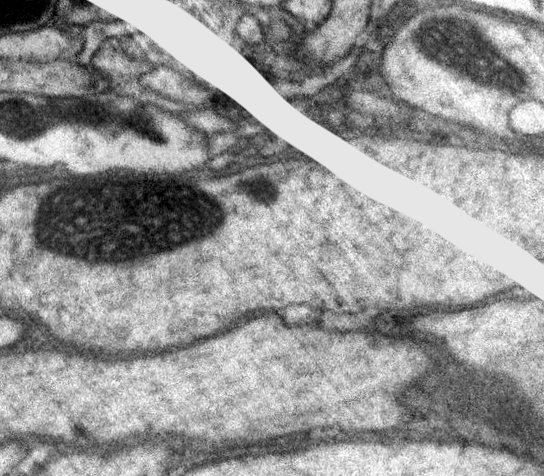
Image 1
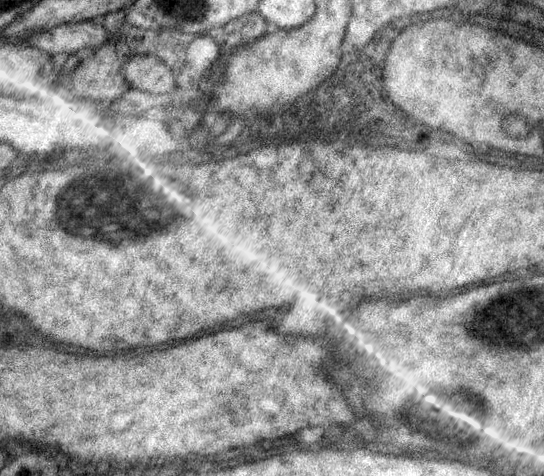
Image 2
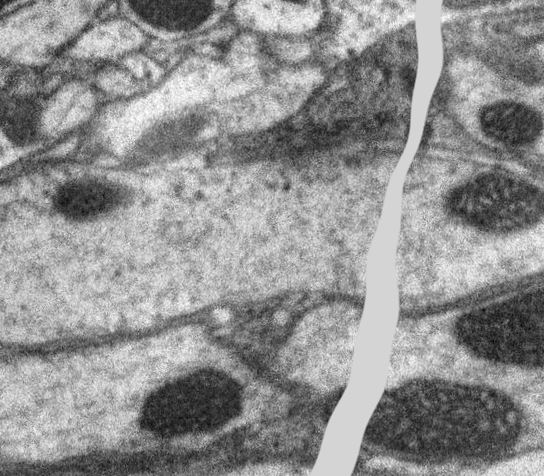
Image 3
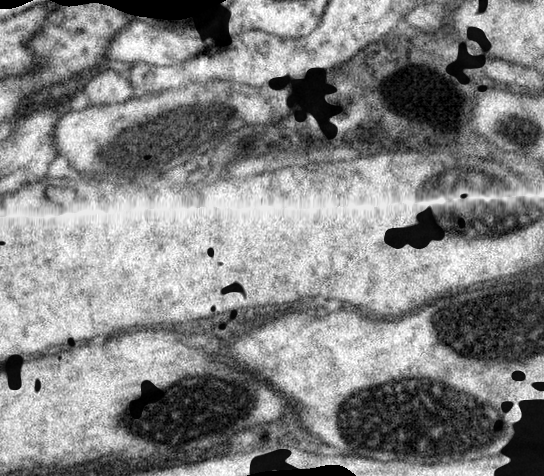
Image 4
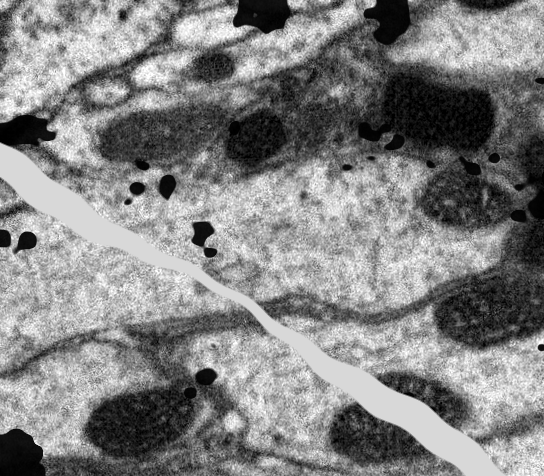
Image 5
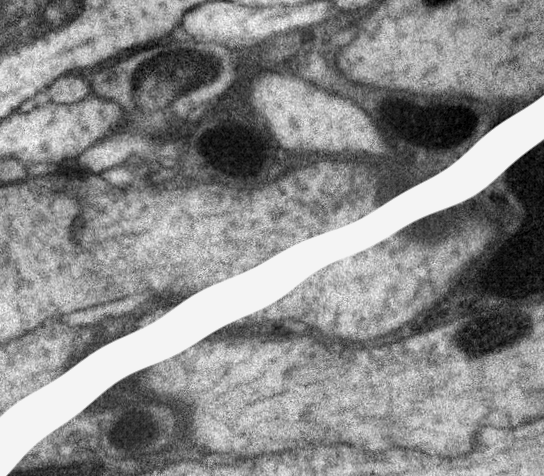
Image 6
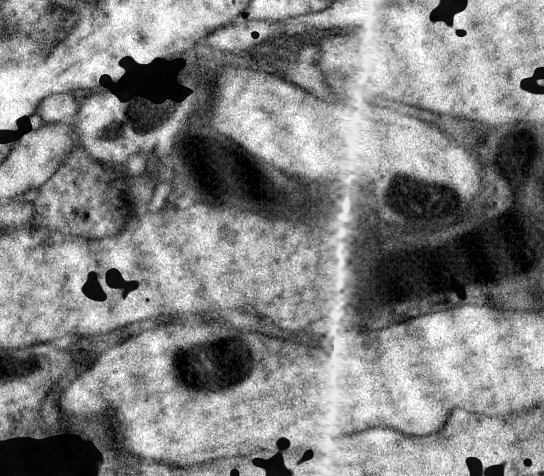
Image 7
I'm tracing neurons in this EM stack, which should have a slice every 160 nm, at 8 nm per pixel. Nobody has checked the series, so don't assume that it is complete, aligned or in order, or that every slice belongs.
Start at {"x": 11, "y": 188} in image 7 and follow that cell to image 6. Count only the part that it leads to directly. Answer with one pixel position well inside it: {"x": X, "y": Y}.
{"x": 55, "y": 131}

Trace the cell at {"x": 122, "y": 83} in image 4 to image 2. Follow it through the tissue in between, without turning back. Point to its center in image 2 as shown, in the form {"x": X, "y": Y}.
{"x": 148, "y": 74}

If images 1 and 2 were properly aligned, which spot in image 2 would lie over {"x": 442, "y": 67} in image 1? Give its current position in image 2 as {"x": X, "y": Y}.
{"x": 428, "y": 75}

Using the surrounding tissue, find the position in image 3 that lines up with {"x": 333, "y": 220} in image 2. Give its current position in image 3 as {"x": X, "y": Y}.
{"x": 329, "y": 222}

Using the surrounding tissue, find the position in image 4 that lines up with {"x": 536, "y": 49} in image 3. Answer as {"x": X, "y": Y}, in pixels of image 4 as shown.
{"x": 510, "y": 45}

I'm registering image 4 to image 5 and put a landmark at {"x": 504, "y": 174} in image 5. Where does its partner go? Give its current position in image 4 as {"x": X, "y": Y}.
{"x": 493, "y": 179}

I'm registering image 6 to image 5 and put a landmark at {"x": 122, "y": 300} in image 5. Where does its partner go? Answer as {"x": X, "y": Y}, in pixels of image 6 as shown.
{"x": 117, "y": 279}

